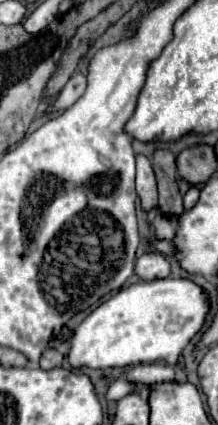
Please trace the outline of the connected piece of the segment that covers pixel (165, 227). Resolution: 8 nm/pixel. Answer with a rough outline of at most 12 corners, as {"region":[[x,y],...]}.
{"region":[[154,219],[154,237],[172,241],[178,231],[178,219]]}

